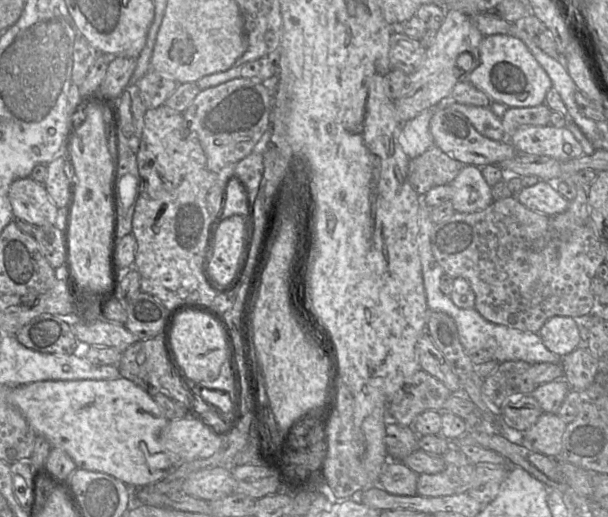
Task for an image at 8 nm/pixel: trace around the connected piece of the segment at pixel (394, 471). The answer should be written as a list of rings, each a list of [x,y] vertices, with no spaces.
[[[391,461],[385,465],[379,485],[388,493],[397,496],[417,495],[418,474],[402,461]]]

